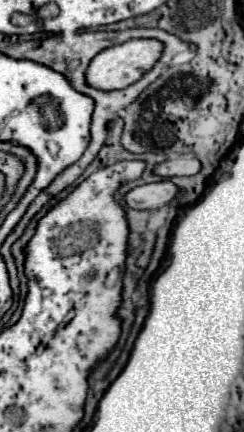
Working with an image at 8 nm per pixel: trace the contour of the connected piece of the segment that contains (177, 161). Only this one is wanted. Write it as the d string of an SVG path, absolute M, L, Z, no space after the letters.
M174 156L162 164L156 166L156 172L164 178L174 178L174 176L194 176L202 170L202 164L194 156Z

